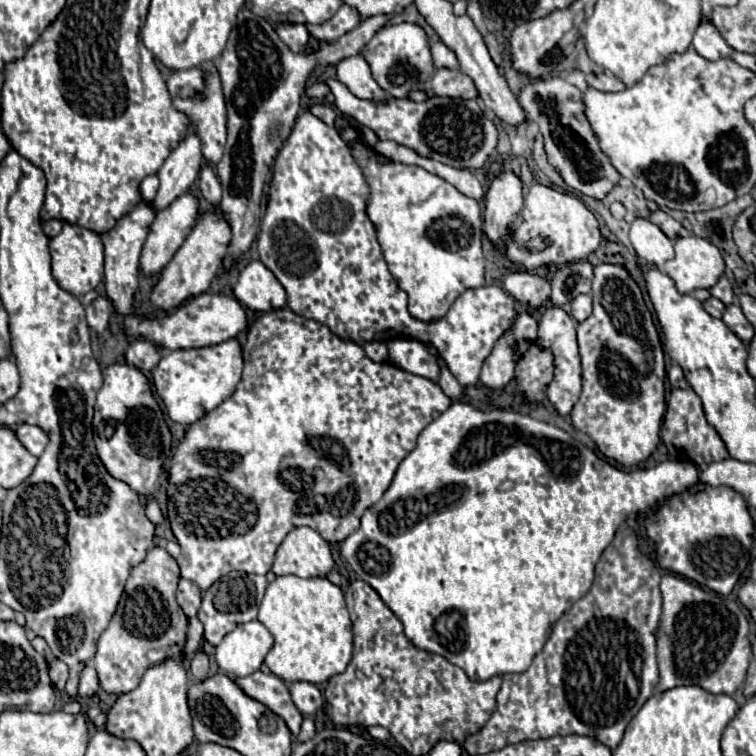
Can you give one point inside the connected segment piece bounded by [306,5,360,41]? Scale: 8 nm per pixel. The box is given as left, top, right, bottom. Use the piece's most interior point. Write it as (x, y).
(345, 20)

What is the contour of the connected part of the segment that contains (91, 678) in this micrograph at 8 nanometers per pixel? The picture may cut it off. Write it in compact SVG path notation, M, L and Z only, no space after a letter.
M86 665L86 669L82 669L80 673L80 687L78 687L78 693L80 697L90 697L98 691L100 683L98 683L98 673L94 669L94 665Z

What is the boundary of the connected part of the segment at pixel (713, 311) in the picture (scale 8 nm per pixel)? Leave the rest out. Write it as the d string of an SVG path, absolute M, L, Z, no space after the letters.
M716 297L706 299L702 305L704 305L704 309L706 309L706 311L708 311L712 317L718 317L718 319L722 317L722 313L724 313L724 309L726 309L726 305L724 305L722 301L718 301Z

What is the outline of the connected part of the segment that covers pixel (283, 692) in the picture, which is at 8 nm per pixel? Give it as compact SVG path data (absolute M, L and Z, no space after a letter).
M256 671L248 677L240 677L234 681L248 697L264 703L268 709L272 709L276 715L280 715L286 721L292 735L298 735L302 715L298 713L292 697L290 697L290 689L282 679L278 679L272 673L266 675L262 671Z

